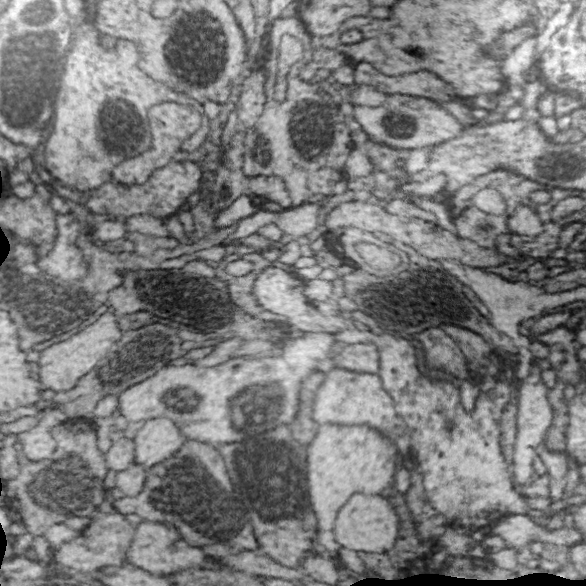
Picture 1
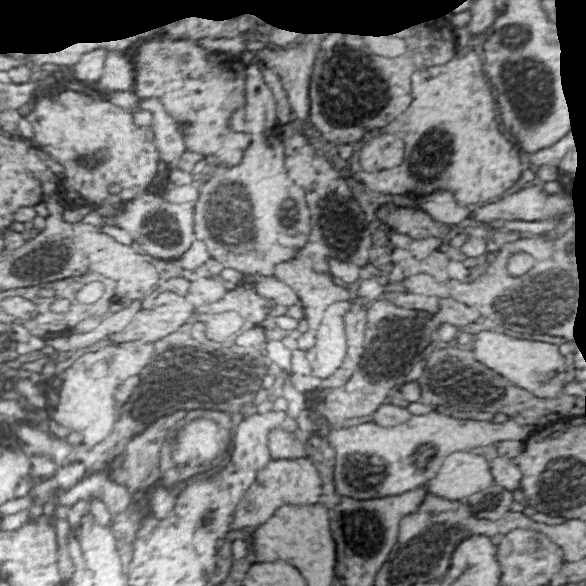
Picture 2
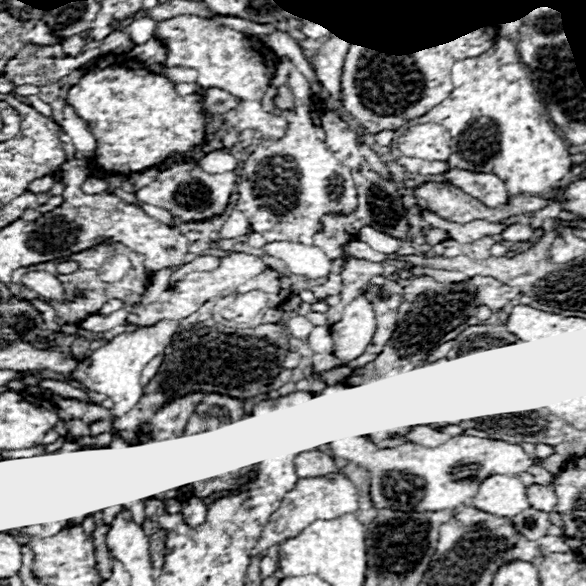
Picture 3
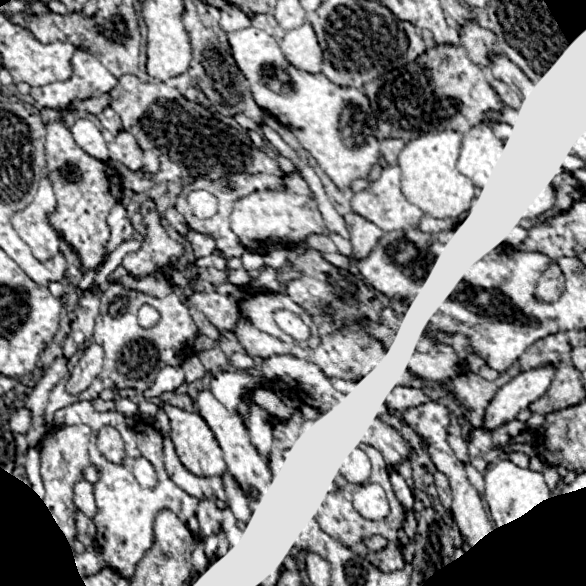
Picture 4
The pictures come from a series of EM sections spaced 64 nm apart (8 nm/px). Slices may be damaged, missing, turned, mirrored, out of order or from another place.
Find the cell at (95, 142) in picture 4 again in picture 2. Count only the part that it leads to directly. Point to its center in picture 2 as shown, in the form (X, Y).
(475, 247)

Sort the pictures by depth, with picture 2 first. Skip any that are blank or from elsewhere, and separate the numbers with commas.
2, 3, 1, 4

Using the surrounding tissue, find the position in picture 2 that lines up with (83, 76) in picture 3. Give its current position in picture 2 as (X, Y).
(40, 103)

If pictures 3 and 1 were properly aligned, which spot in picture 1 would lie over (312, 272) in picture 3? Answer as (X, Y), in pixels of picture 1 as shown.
(299, 234)

